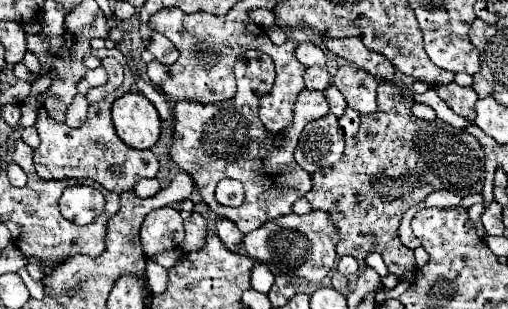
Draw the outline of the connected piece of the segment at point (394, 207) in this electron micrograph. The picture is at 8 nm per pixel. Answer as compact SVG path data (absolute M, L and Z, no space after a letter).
M380 82L378 110L374 114L360 114L360 130L354 138L346 140L344 156L340 158L340 162L316 170L312 174L314 188L306 194L306 200L314 210L322 210L330 214L330 220L334 220L334 226L340 234L340 242L336 244L338 256L352 256L358 262L364 262L370 252L378 252L390 274L394 274L398 280L406 272L412 272L416 264L414 252L402 246L398 238L398 224L404 212L410 206L422 202L422 198L426 198L434 190L454 190L454 194L468 196L482 192L484 186L484 150L480 142L466 130L456 130L438 118L432 122L414 118L410 106L412 100L410 96L406 96L406 92L388 82Z

